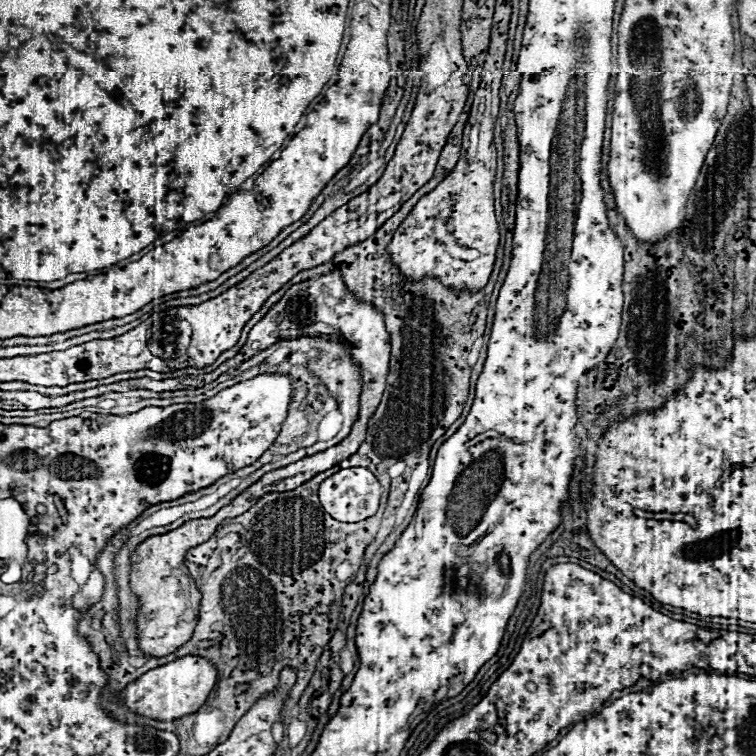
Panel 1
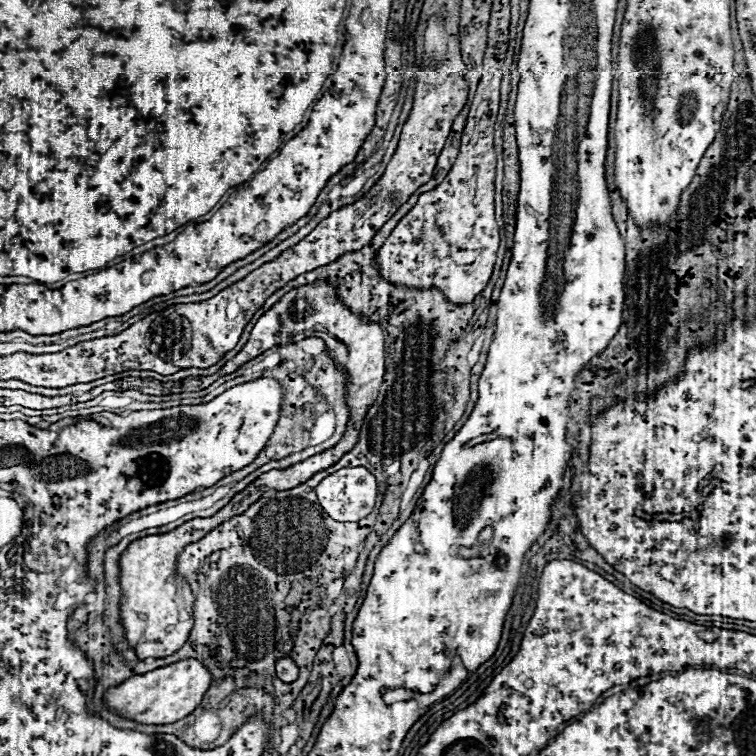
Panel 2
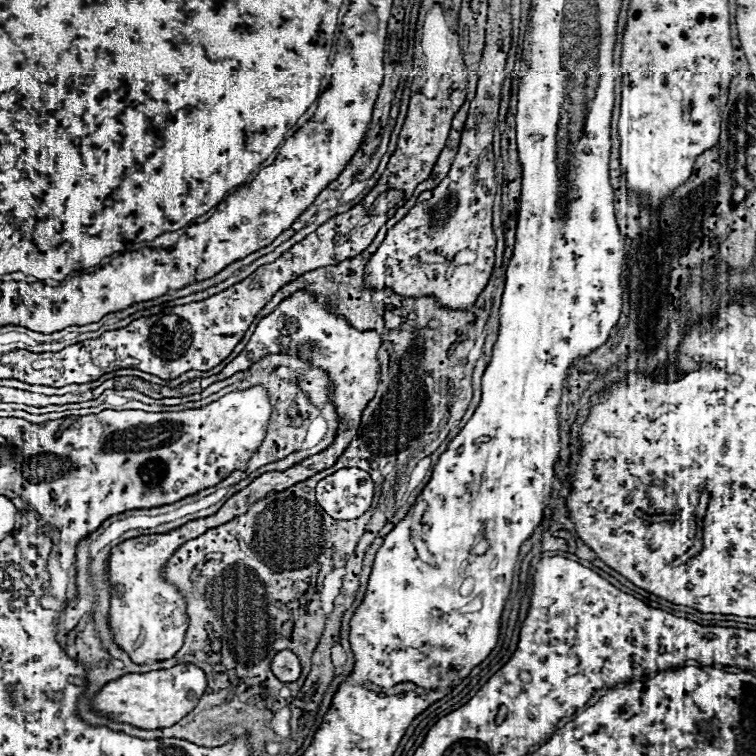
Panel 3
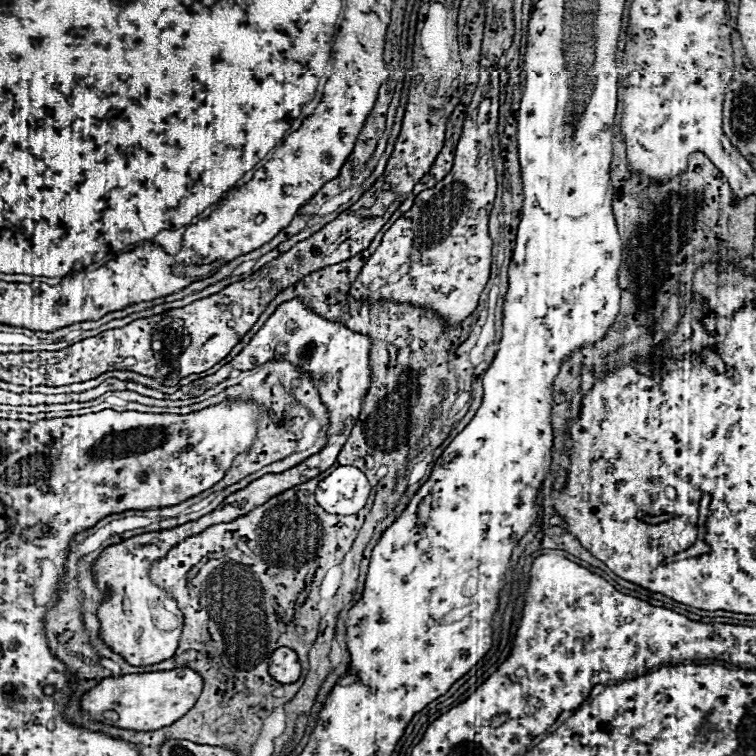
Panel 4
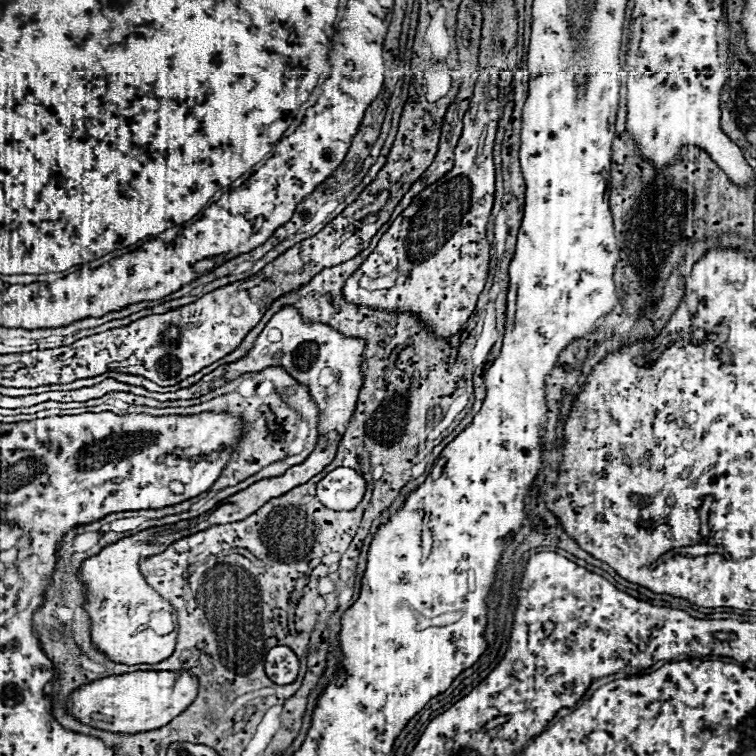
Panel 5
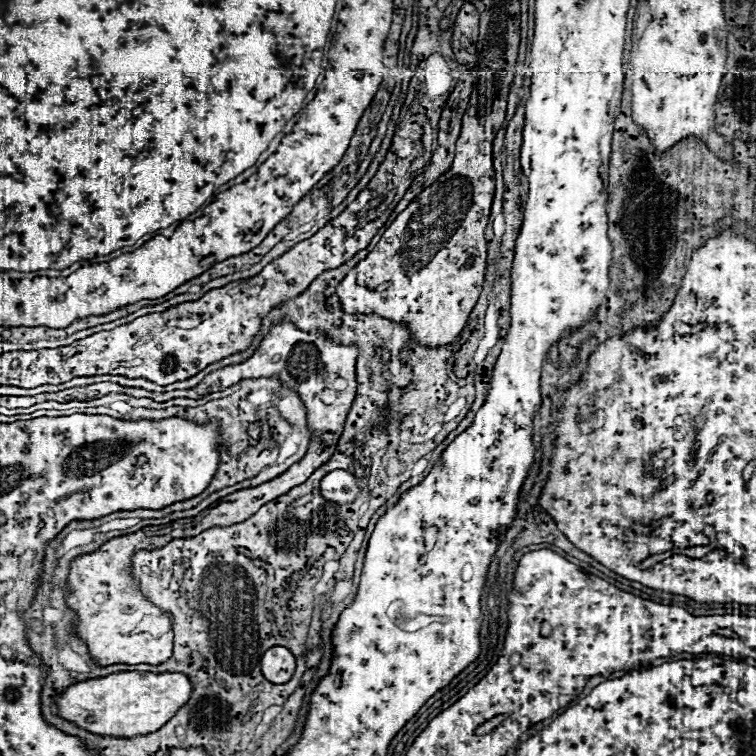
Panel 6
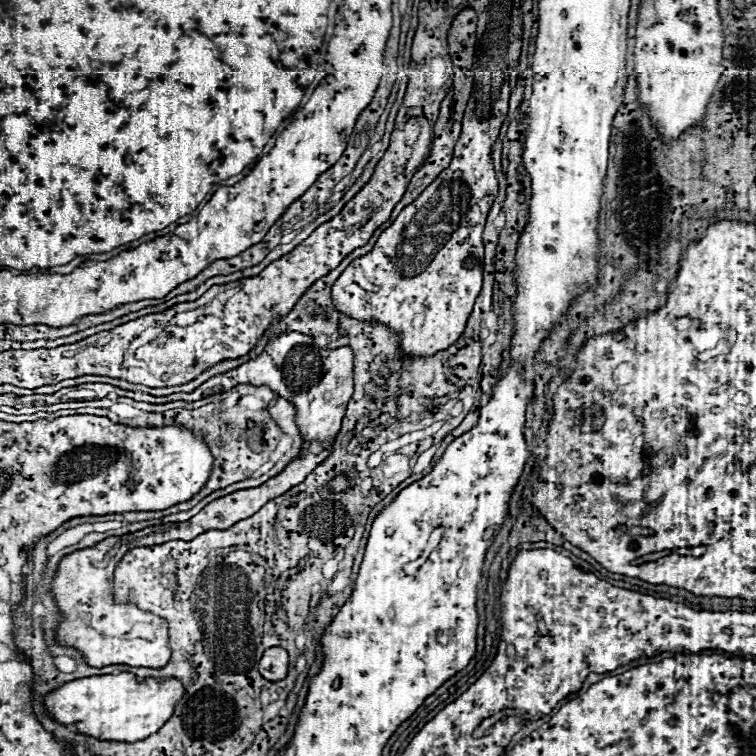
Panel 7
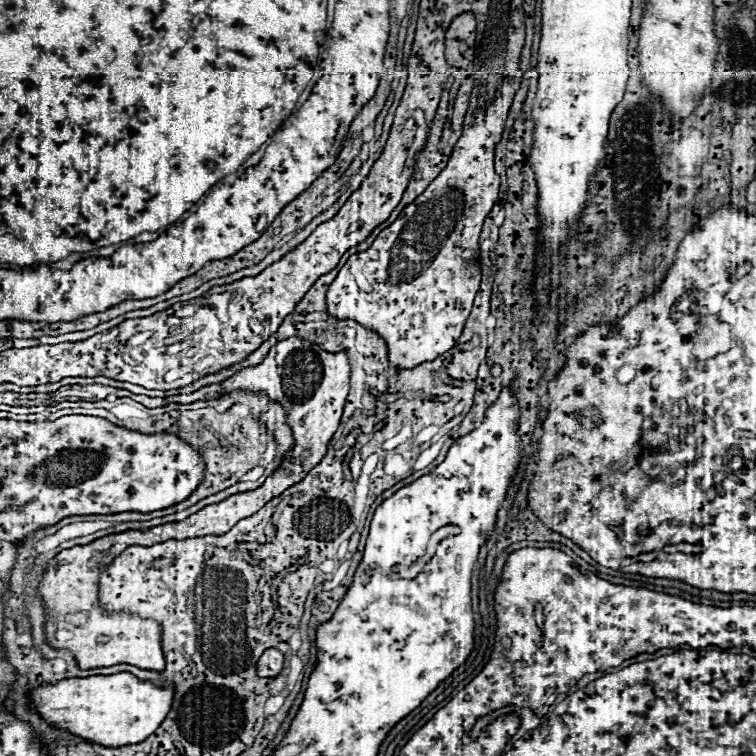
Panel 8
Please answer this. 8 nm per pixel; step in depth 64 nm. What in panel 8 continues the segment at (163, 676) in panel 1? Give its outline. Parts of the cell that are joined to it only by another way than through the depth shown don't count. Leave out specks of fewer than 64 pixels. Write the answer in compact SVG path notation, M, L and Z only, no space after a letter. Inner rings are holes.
M130 672L68 678L46 684L30 692L32 706L52 726L62 726L72 734L102 746L126 746L146 740L164 722L174 700L174 686L160 688L148 680L138 680Z

